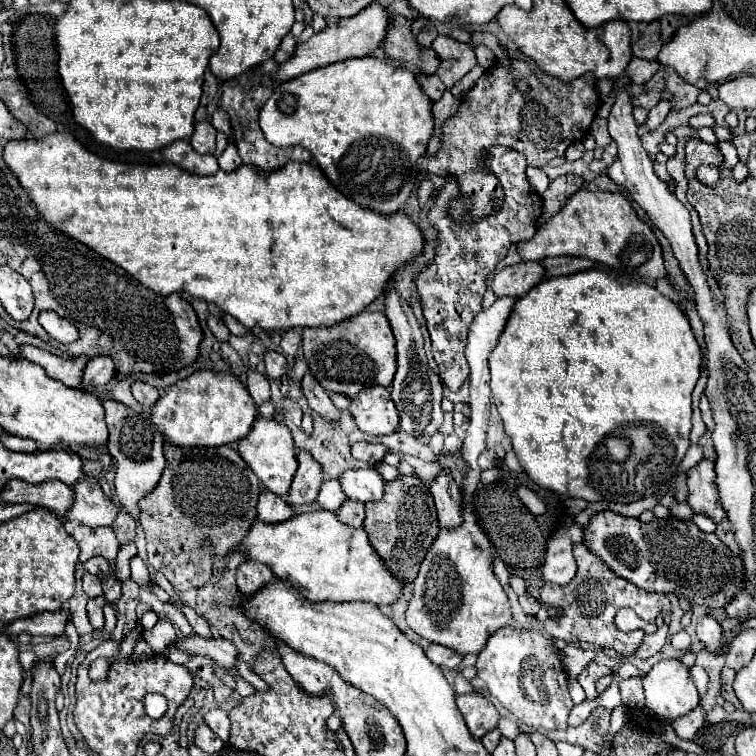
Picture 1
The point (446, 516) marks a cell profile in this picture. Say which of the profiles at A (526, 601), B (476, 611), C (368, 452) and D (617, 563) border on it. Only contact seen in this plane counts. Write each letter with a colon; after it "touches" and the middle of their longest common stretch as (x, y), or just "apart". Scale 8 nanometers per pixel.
A: apart
B: touches (462, 519)
C: apart
D: apart

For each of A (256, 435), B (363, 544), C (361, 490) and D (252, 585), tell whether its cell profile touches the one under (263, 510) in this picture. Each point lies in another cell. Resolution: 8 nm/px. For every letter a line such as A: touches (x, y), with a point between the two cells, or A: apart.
A: touches (274, 493)
B: touches (274, 523)
C: apart
D: apart

